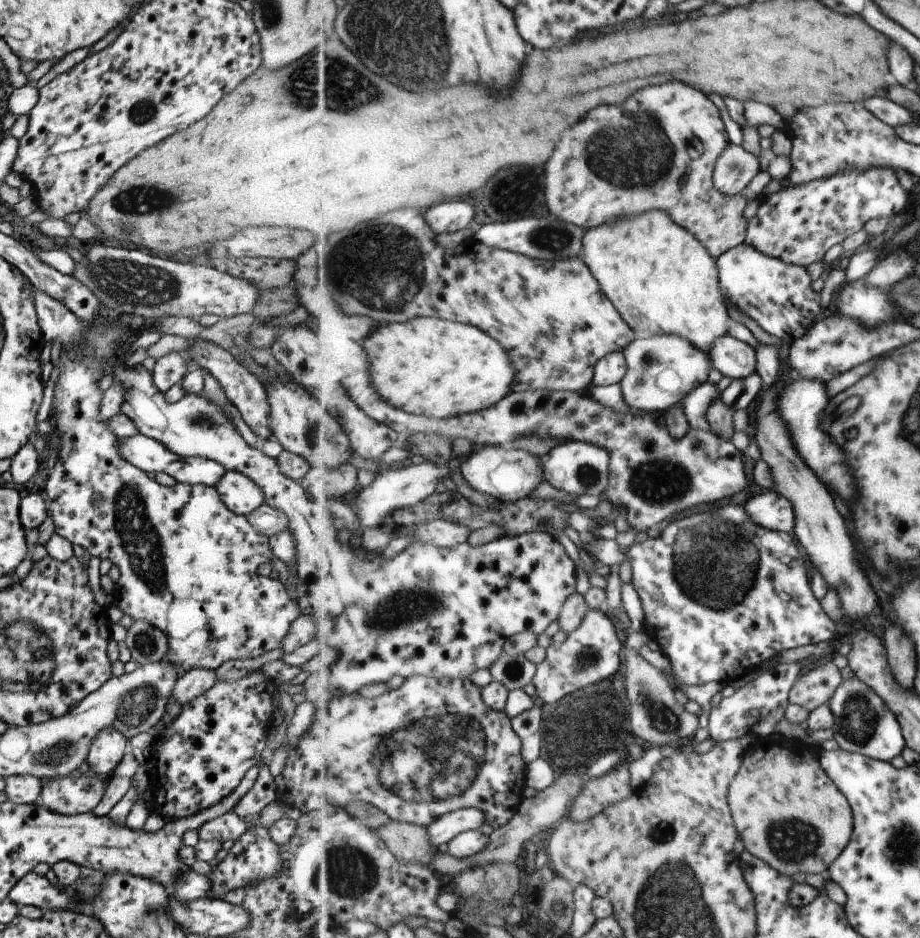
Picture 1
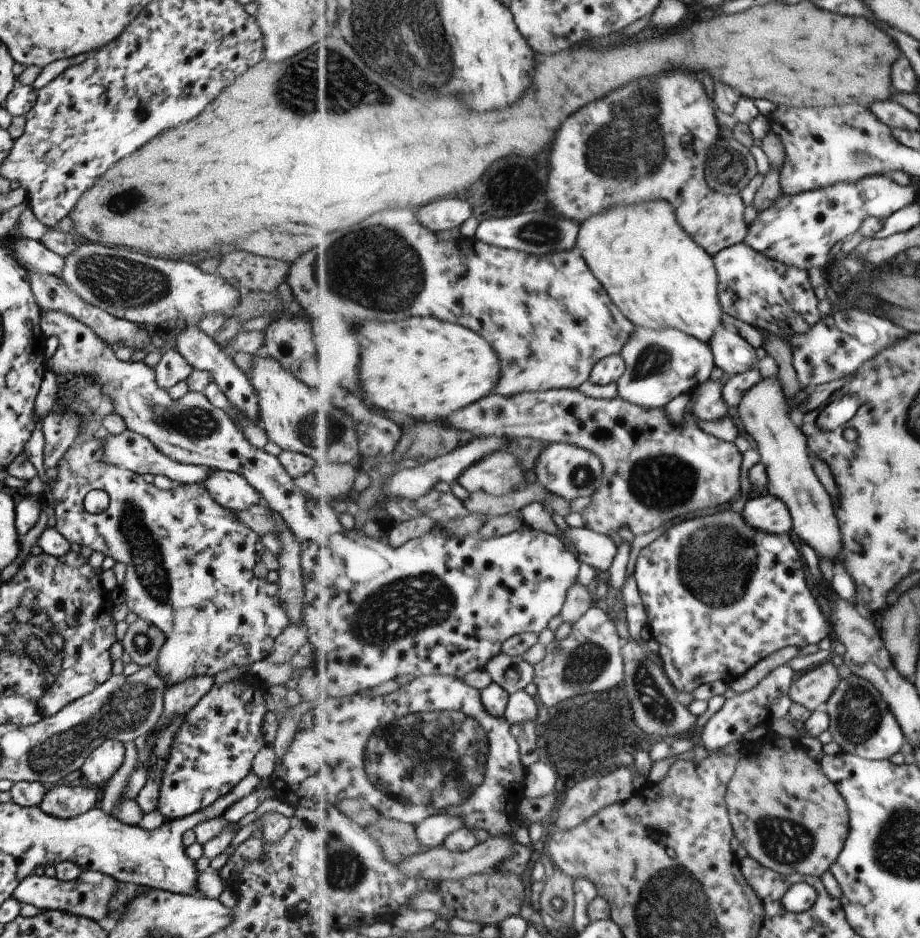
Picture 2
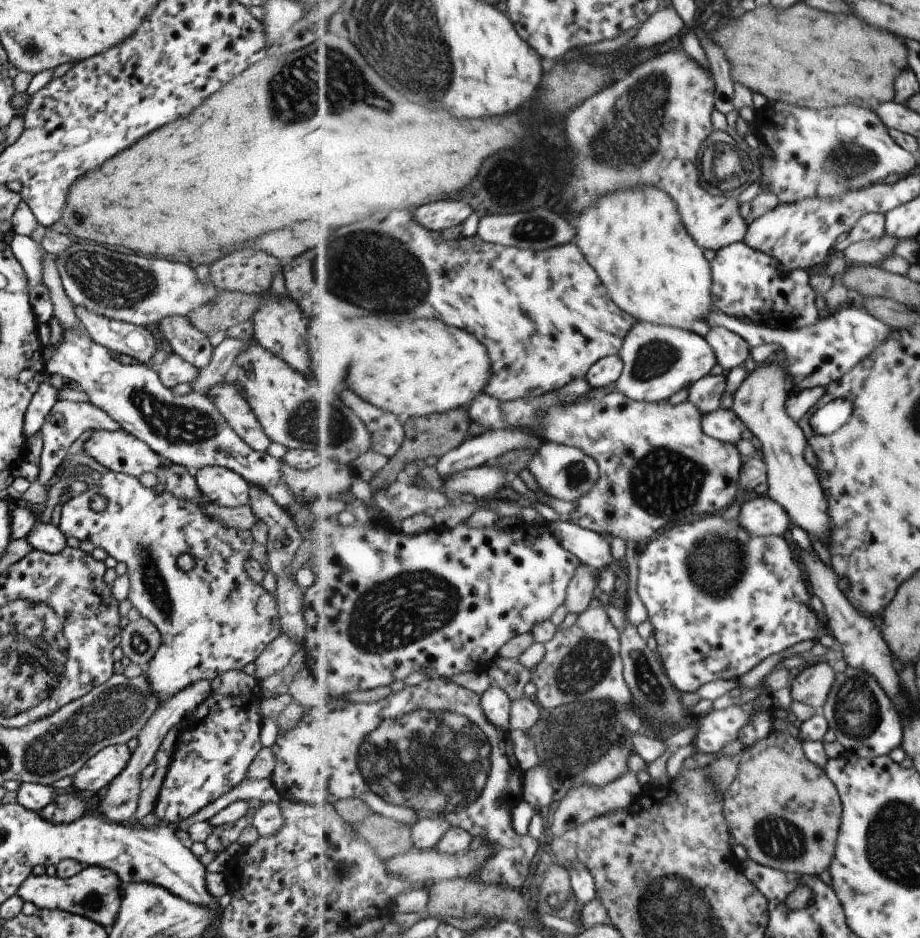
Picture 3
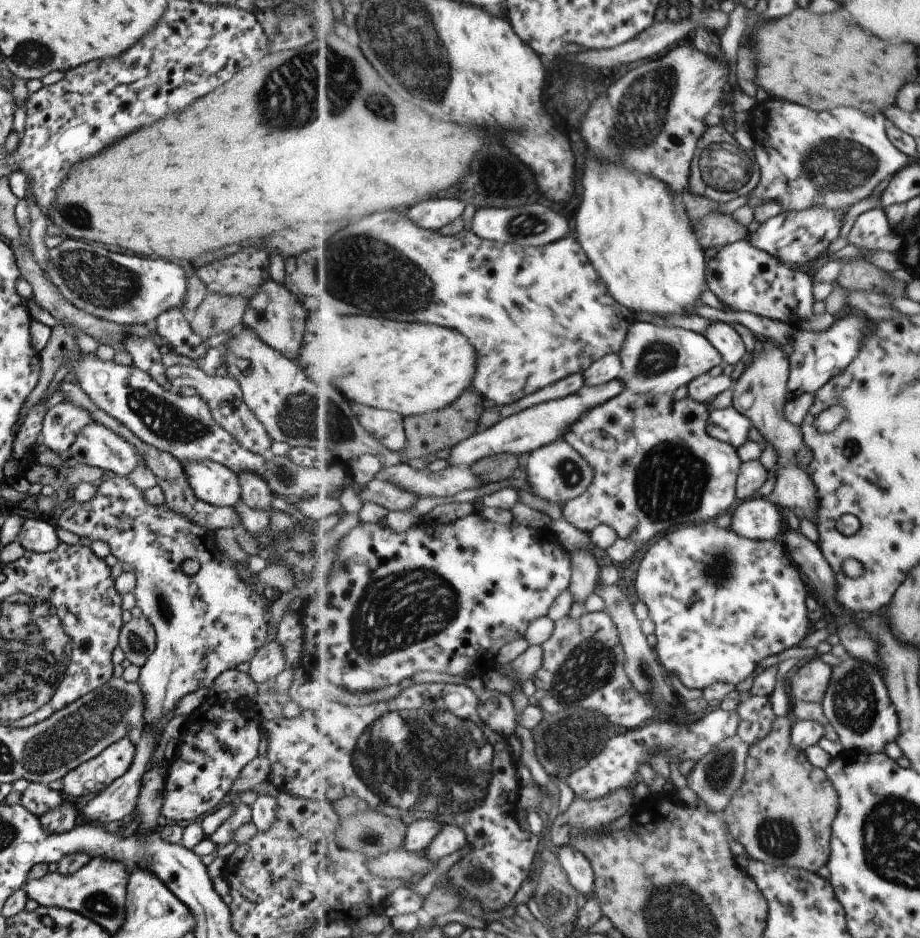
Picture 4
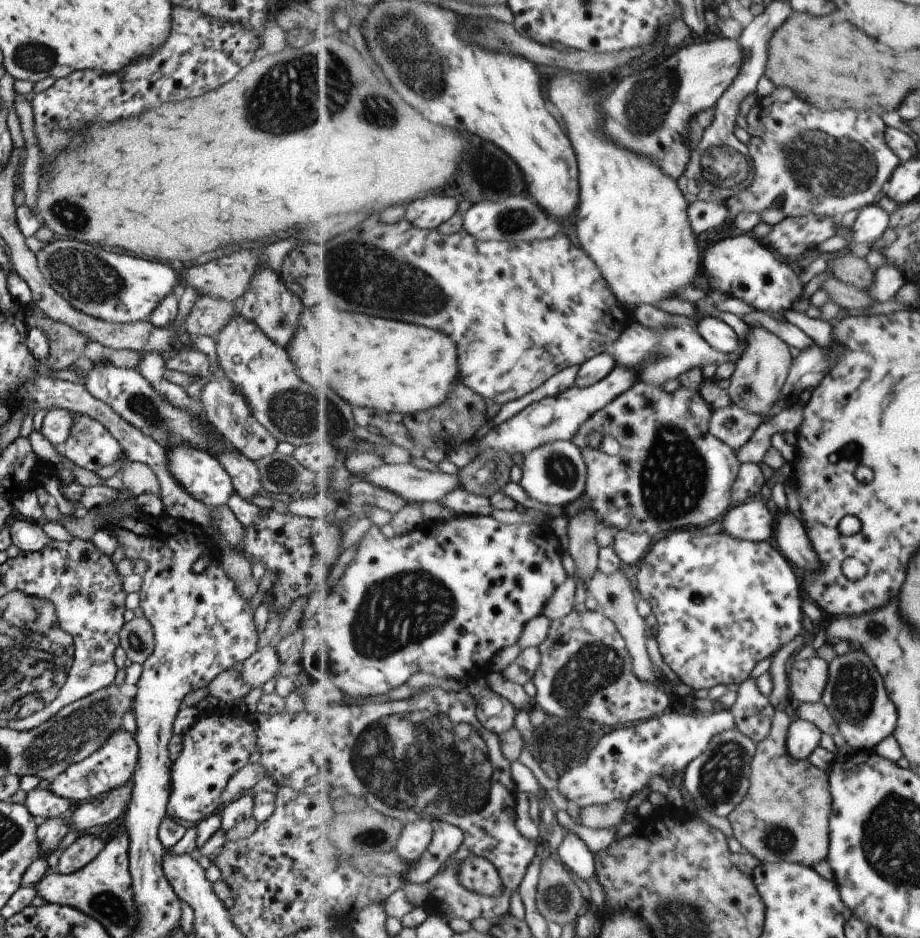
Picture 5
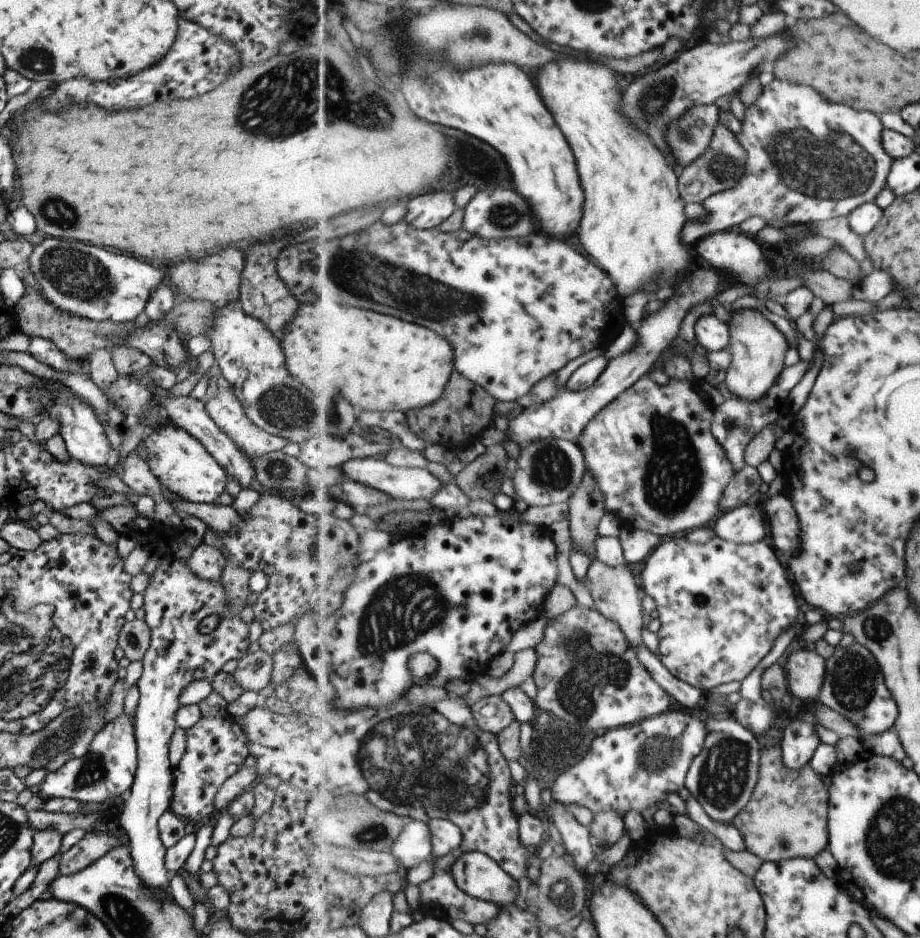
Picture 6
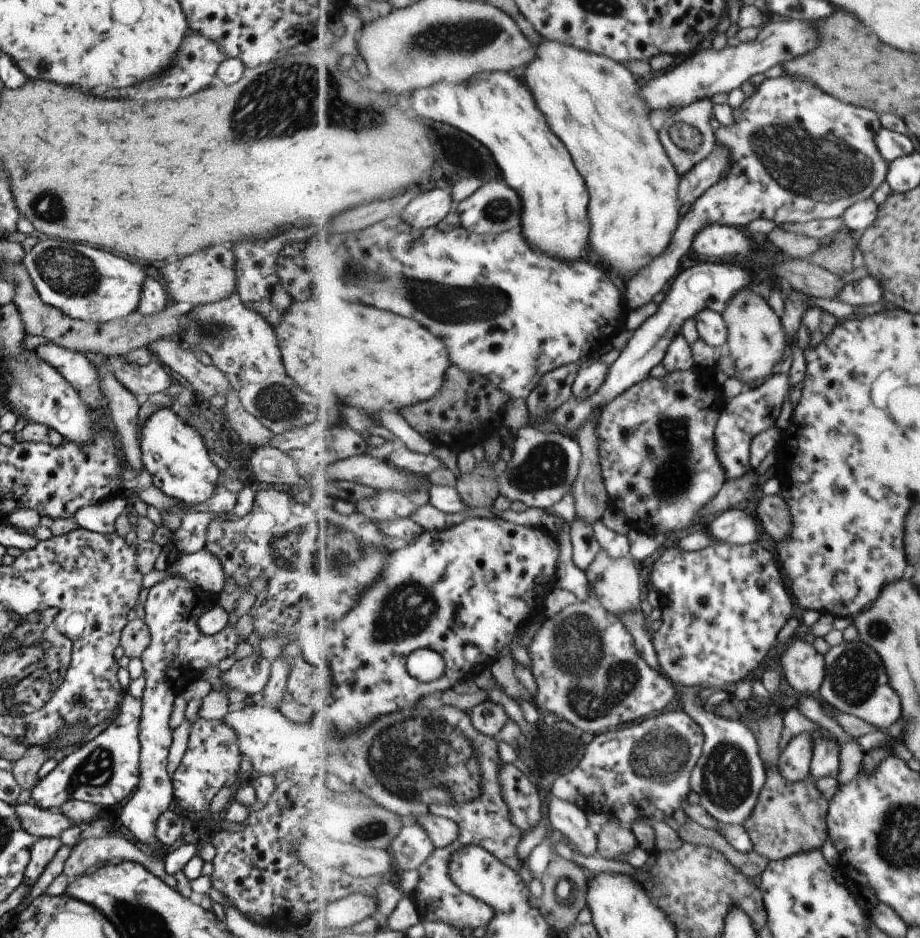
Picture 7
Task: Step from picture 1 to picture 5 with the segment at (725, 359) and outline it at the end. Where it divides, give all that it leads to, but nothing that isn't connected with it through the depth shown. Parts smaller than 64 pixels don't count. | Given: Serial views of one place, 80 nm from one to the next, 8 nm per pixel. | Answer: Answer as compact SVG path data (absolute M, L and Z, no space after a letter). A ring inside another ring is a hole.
M719 316L703 317L697 321L697 331L719 352L735 352L739 346L739 336L729 324Z

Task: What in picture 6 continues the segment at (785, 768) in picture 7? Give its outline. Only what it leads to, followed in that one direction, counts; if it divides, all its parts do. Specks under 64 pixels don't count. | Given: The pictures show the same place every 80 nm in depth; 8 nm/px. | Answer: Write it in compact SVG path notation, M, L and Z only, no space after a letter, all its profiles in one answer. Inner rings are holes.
M799 720L787 725L783 731L784 737L782 738L781 747L785 766L793 771L801 770L804 766L810 764L816 748L821 744L819 736L817 736L817 732L815 732L815 728L813 728L811 723Z

